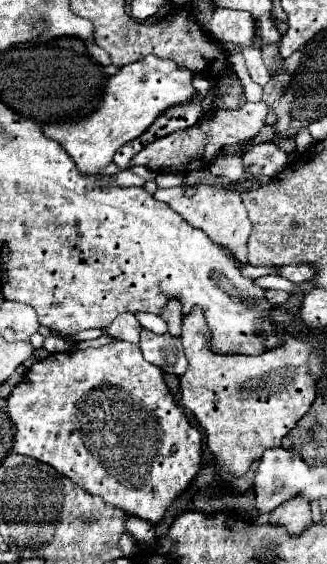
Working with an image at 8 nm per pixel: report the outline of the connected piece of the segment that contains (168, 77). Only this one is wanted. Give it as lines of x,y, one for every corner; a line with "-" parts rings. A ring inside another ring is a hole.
147,56
139,62
121,66
117,74
107,78
101,100
91,114
65,122
43,124
41,130
47,138
57,140
67,150
81,174
93,176
113,162
113,154
123,144
141,136
165,108
191,100
195,96
191,80
193,74
185,68
175,66
175,62

